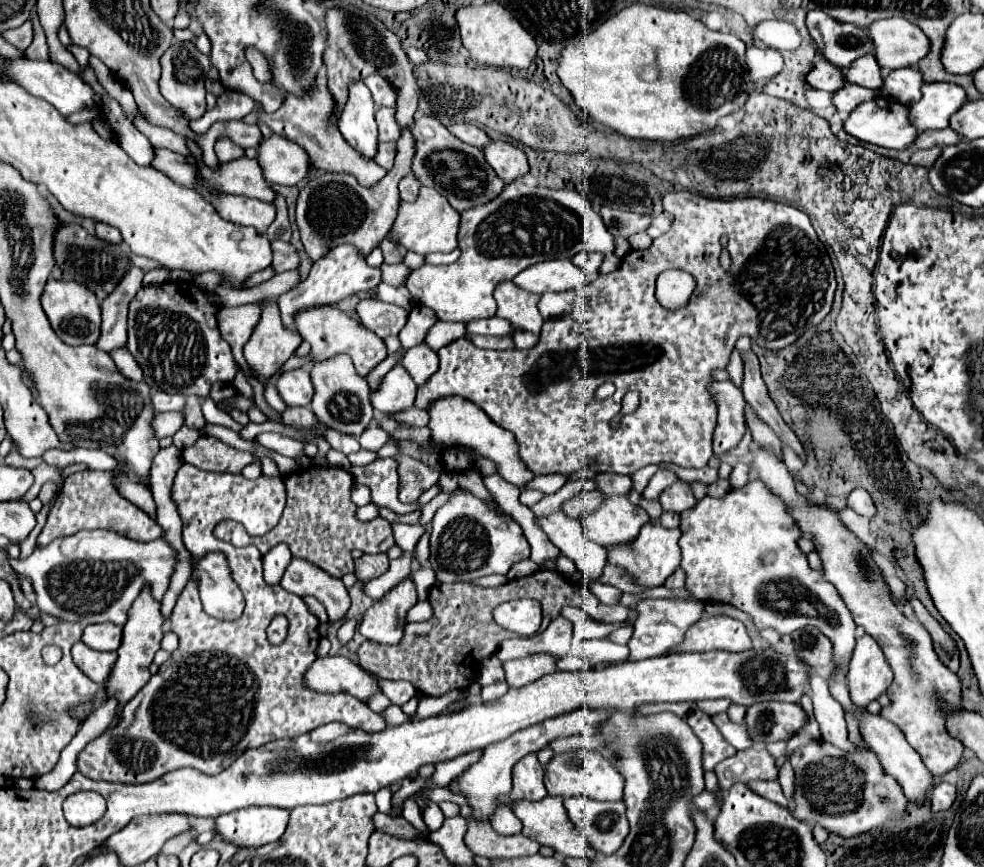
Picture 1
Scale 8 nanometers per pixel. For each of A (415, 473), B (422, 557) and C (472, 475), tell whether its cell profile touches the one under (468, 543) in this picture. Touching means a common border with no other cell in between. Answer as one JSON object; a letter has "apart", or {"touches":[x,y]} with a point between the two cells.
{"A":"apart","B":{"touches":[429,543]},"C":{"touches":[476,496]}}

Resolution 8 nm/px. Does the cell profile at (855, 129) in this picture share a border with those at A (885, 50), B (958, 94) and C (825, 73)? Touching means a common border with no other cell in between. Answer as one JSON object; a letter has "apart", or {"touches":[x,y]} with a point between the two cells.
{"A":"apart","B":{"touches":[911,122]},"C":"apart"}

